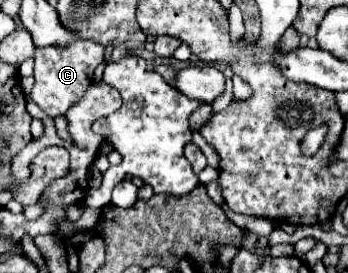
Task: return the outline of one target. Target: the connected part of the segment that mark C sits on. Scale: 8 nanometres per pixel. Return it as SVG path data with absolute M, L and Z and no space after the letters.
M76 40L68 48L36 48L34 56L34 88L30 100L34 100L48 116L62 116L76 100L84 96L94 80L94 70L104 62L104 46L94 40Z

